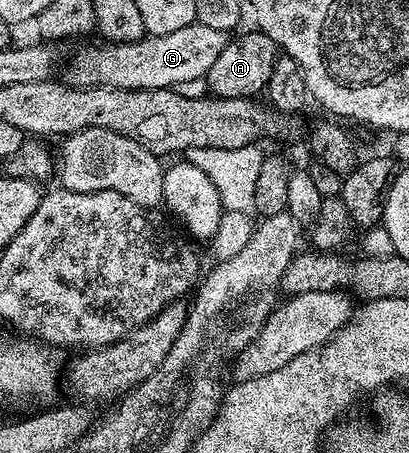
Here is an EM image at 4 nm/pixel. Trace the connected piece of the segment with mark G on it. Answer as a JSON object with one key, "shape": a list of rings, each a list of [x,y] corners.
{"shape":[[[195,21],[187,28],[178,28],[166,34],[149,34],[137,42],[118,42],[103,44],[101,48],[81,50],[69,62],[63,75],[70,86],[109,86],[112,90],[168,90],[187,84],[187,80],[204,78],[205,73],[215,64],[215,60],[227,48],[230,35],[219,32],[216,28],[207,28],[207,24]]]}

